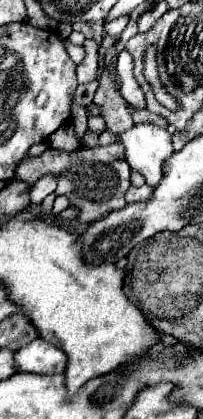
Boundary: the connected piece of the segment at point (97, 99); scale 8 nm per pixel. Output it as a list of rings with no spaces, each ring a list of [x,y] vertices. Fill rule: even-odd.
[[[106,70],[100,76],[100,88],[94,96],[94,104],[102,108],[102,118],[112,134],[120,134],[120,130],[128,130],[128,126],[134,124],[128,102],[116,92]]]

